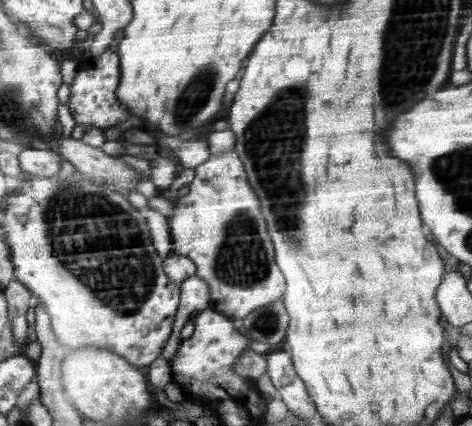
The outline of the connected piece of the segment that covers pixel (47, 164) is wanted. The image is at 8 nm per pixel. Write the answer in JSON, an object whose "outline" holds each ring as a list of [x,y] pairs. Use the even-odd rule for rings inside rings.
{"outline":[[[25,148],[20,154],[20,162],[30,175],[55,177],[63,169],[61,154],[41,148]]]}

